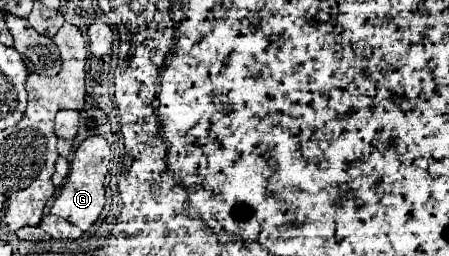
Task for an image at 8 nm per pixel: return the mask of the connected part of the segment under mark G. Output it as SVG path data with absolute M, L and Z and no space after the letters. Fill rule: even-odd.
M97 135L85 139L73 155L69 177L67 177L59 197L53 203L51 213L71 221L81 231L87 231L99 219L103 205L105 205L105 175L107 175L109 161L111 161L111 149L109 149L107 141L101 141L101 137L97 137Z

